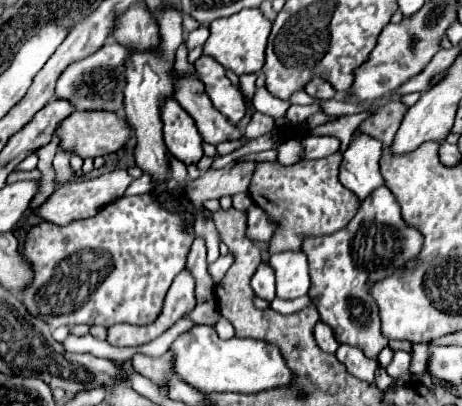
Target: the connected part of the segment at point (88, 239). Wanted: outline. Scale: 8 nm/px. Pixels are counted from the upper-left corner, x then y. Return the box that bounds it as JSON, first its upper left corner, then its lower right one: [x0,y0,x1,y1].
[23,162,257,328]

